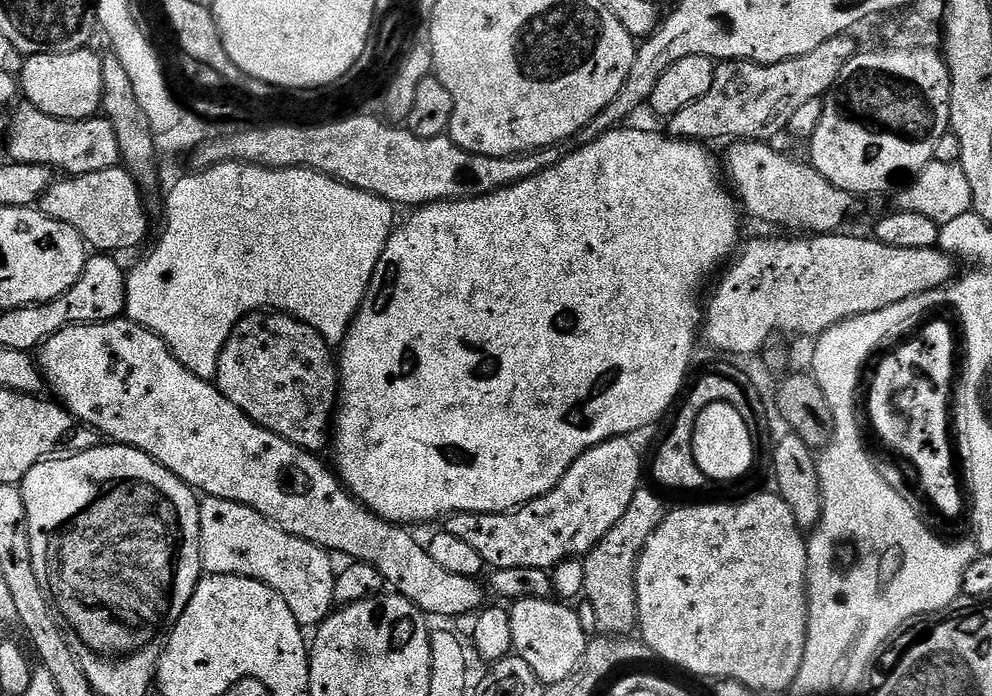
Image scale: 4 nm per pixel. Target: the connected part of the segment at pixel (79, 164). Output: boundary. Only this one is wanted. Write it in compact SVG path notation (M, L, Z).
M31 106L23 107L13 114L8 128L9 157L15 163L41 164L68 176L98 174L98 170L110 170L121 163L118 140L107 118L59 120Z

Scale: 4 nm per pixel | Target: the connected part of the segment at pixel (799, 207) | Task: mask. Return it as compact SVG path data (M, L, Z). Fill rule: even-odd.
M737 140L727 145L728 153L722 156L722 164L739 207L764 224L797 228L800 234L839 233L843 229L840 227L849 223L850 193L822 178L811 163L791 160L772 147L768 142L750 140Z

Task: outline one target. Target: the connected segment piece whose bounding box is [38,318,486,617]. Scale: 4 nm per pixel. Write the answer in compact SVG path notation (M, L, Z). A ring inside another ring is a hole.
M121 318L119 320L109 320L107 324L71 324L68 328L64 328L61 332L55 332L52 336L49 336L48 341L44 344L40 345L38 349L38 367L40 369L40 375L43 376L45 385L50 389L52 387L52 392L57 401L63 407L67 408L68 413L71 416L76 417L76 419L81 420L82 423L90 425L92 428L96 429L97 432L100 433L101 437L107 438L109 441L118 443L118 444L125 444L126 446L130 446L131 448L137 448L138 450L142 450L146 454L150 454L150 458L154 458L157 460L162 466L166 466L166 470L170 470L173 474L176 475L177 478L184 484L189 484L193 490L197 493L203 494L204 496L213 496L214 498L222 498L223 500L229 500L230 502L238 502L242 506L250 506L253 510L255 510L258 514L262 514L267 518L269 522L272 524L276 524L283 532L288 532L291 536L297 536L298 538L302 538L306 542L310 542L311 544L316 544L318 547L327 550L329 553L337 554L336 552L341 552L342 555L348 556L344 557L347 558L349 561L352 562L359 562L361 564L369 564L370 566L374 566L374 570L378 570L378 574L382 574L382 578L384 579L385 585L395 595L404 596L406 597L411 604L415 606L415 608L420 609L421 612L427 614L429 617L432 616L468 616L471 614L479 613L481 609L485 607L486 601L484 601L484 596L486 597L486 588L483 583L480 583L477 579L474 579L470 576L463 576L462 574L450 574L450 570L442 570L442 566L438 566L438 562L434 562L434 558L430 558L430 554L428 553L427 547L423 543L419 544L418 541L415 540L414 537L411 536L409 529L407 527L401 526L399 524L392 524L388 520L382 519L380 516L376 516L374 513L371 512L370 509L366 507L366 505L360 503L359 500L356 499L355 496L352 495L351 492L348 491L347 488L344 487L341 479L339 476L336 475L335 471L331 467L328 468L326 465L320 461L321 457L319 455L306 452L304 449L299 448L298 446L294 446L290 442L286 442L286 438L282 438L278 434L274 434L270 430L266 430L265 428L259 428L257 424L252 423L251 420L245 416L244 412L238 410L236 406L231 404L225 396L220 393L219 388L216 387L215 383L209 382L207 380L203 380L202 378L198 378L191 372L190 370L186 370L186 366L182 366L182 362L178 362L174 358L174 354L172 351L169 350L167 346L165 346L156 335L151 332L150 330L146 330L142 326L138 326L134 323L133 320L127 318Z

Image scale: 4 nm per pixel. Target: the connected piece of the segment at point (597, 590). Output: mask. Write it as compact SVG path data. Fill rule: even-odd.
M647 488L634 494L629 509L622 514L617 525L607 532L591 552L583 559L581 568L585 575L582 594L594 609L596 632L599 635L617 638L635 629L637 616L636 566L641 550L644 549L650 534L661 525L666 515L663 502Z

